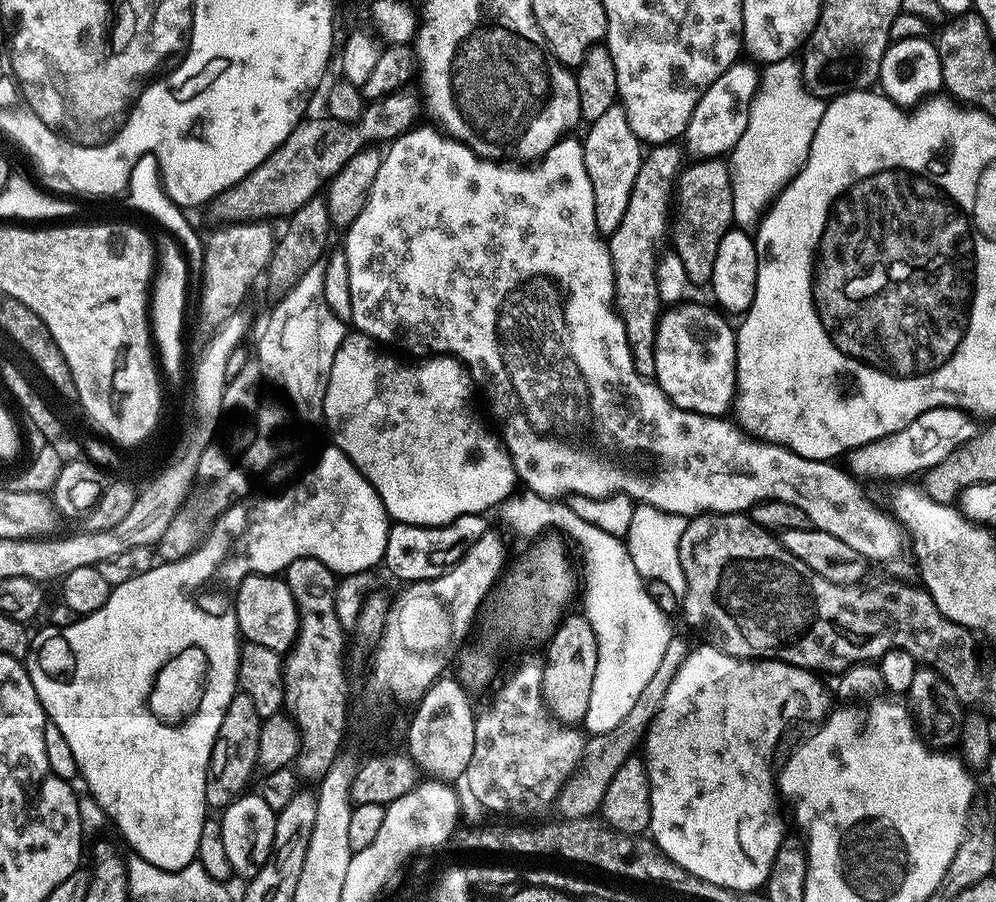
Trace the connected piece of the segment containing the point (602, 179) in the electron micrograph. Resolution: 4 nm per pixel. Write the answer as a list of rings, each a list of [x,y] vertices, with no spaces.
[[[617,102],[602,114],[602,118],[587,125],[588,133],[582,136],[586,174],[590,174],[590,186],[594,186],[594,218],[602,234],[618,230],[626,206],[630,206],[630,190],[634,190],[634,178],[638,178],[642,159],[642,142],[630,130],[623,104]]]

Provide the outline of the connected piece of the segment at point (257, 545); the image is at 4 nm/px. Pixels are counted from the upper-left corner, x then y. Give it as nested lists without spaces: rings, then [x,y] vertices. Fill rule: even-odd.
[[[327,447],[317,454],[316,461],[309,468],[302,469],[293,480],[286,481],[280,492],[272,492],[269,496],[252,496],[241,504],[232,502],[226,511],[217,517],[200,545],[180,561],[157,563],[150,570],[146,570],[146,574],[138,574],[138,578],[130,578],[130,582],[115,585],[102,610],[94,610],[94,614],[79,617],[73,625],[66,625],[65,628],[44,626],[40,633],[37,631],[33,635],[32,648],[26,657],[26,667],[30,682],[34,682],[38,702],[42,702],[44,707],[45,717],[54,726],[58,726],[58,730],[62,730],[62,738],[66,738],[66,743],[70,745],[70,754],[74,754],[79,779],[88,783],[87,791],[96,799],[105,817],[111,823],[112,820],[116,823],[117,830],[124,835],[125,842],[132,847],[131,851],[135,855],[141,856],[162,871],[182,871],[187,864],[196,860],[198,838],[202,838],[202,826],[210,816],[206,802],[208,763],[212,757],[214,742],[218,738],[218,730],[222,726],[222,718],[226,714],[226,706],[230,706],[238,691],[242,637],[236,617],[236,588],[247,576],[274,576],[283,573],[290,566],[290,562],[303,556],[326,562],[326,566],[330,566],[330,570],[340,576],[367,572],[383,561],[390,517],[384,509],[382,498],[378,498],[368,479],[357,470],[354,462],[350,462],[350,458],[346,458],[346,454],[342,454],[340,448]]]

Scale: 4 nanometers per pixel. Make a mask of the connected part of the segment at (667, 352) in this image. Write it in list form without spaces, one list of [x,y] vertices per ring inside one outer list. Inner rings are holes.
[[[685,302],[669,307],[661,315],[656,331],[656,374],[654,383],[670,398],[674,406],[703,416],[723,417],[736,398],[736,334],[733,325],[723,320],[715,307]]]

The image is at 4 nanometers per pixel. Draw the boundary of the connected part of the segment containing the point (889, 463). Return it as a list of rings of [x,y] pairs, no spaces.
[[[931,408],[918,414],[918,418],[914,418],[914,422],[910,422],[910,426],[881,440],[875,440],[869,444],[863,444],[860,448],[852,449],[847,457],[847,460],[849,459],[847,467],[858,478],[861,478],[860,476],[912,478],[915,477],[912,476],[915,472],[924,474],[928,469],[938,466],[938,462],[942,462],[942,458],[950,458],[950,454],[954,454],[954,450],[958,450],[958,446],[970,442],[976,436],[978,424],[976,425],[972,420],[975,419],[963,408]]]

